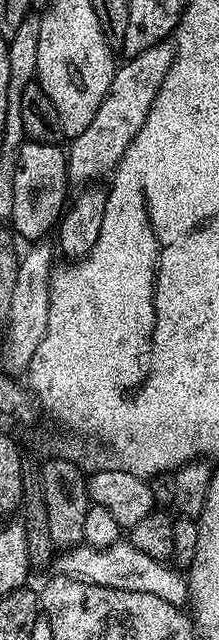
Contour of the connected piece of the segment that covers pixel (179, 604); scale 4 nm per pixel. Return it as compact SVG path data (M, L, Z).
M120 541L108 547L75 545L59 554L63 555L56 554L53 559L54 570L70 579L109 589L125 589L129 593L153 593L153 597L161 597L161 601L169 601L169 605L180 609L186 608L191 598L187 577L182 570L168 565L162 559L141 553L141 549L137 549L129 541Z

